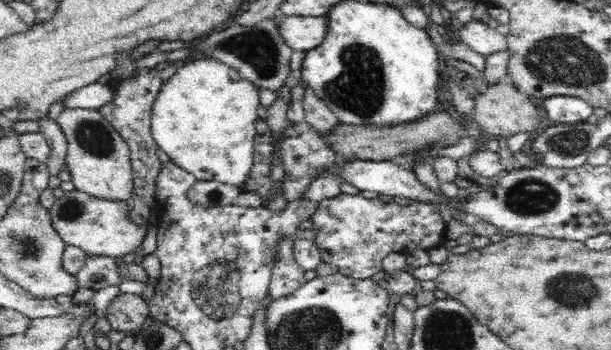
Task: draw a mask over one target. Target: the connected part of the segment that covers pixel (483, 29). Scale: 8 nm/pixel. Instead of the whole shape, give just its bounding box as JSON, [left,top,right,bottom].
[459,21,507,57]

